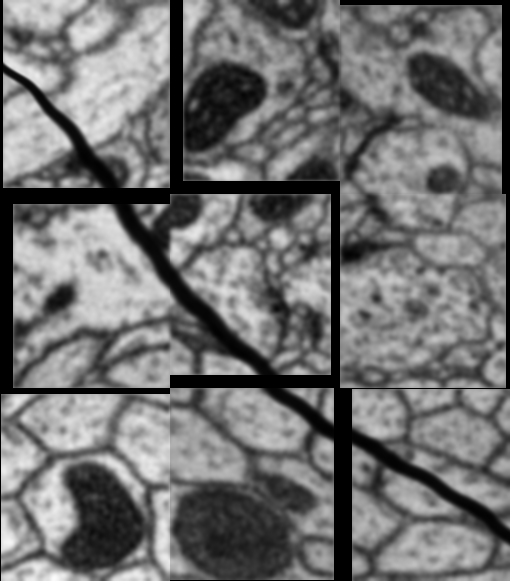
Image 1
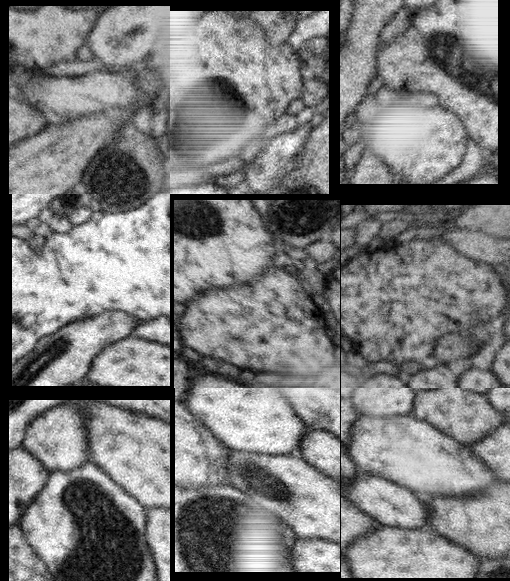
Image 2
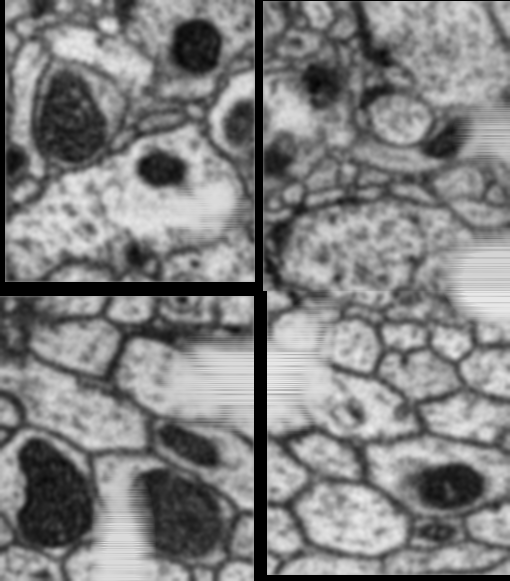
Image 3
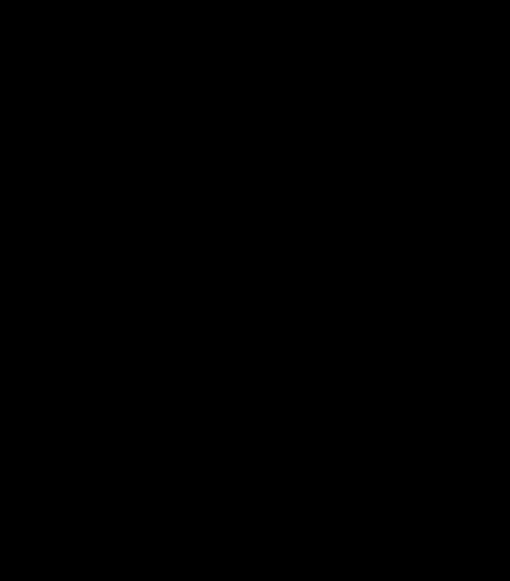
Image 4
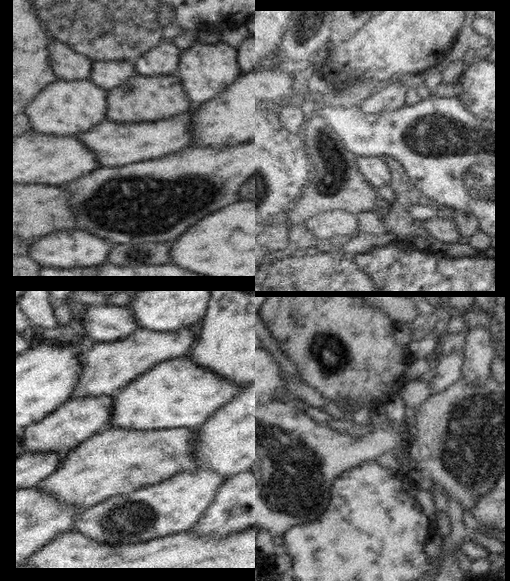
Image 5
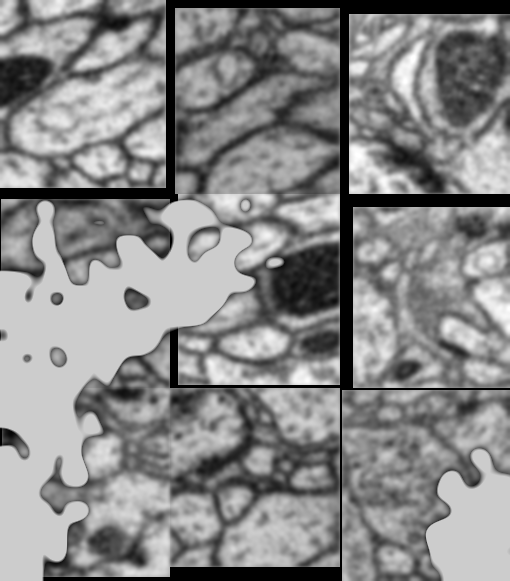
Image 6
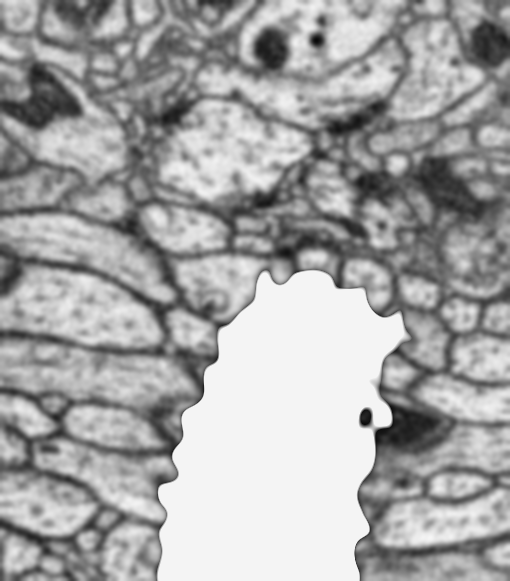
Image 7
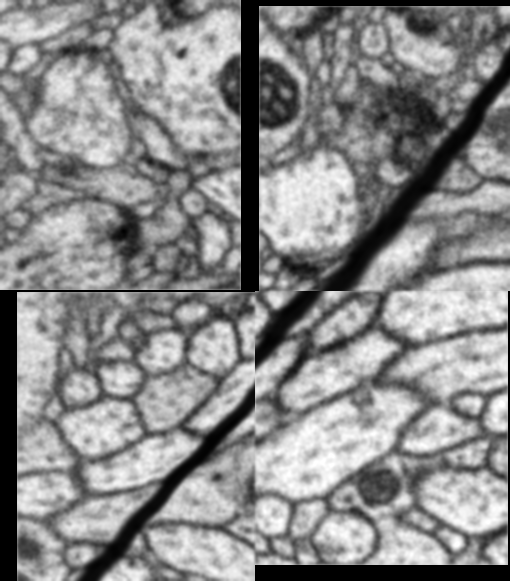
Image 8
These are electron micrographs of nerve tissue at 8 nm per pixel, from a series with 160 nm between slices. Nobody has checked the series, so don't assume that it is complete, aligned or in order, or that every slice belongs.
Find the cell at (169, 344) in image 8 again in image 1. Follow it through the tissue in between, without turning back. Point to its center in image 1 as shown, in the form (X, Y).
(430, 395)

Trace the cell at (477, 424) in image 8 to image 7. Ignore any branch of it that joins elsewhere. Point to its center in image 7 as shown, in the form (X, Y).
(116, 429)

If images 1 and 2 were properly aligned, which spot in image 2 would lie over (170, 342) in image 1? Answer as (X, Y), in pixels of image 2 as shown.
(184, 375)

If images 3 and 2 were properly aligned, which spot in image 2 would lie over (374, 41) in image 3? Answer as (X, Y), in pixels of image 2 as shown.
(402, 66)

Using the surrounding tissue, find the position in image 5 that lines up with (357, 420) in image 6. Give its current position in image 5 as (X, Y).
(281, 245)

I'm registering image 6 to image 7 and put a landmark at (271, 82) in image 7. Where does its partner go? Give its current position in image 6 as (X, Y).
(111, 501)

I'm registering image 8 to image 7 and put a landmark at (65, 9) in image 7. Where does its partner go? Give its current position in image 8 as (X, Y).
(456, 46)

